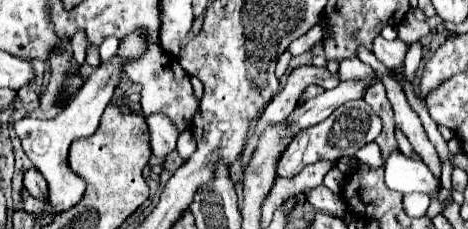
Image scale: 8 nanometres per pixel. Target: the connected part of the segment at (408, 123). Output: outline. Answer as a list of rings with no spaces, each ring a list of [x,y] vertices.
[[[358,46],[356,48],[356,58],[364,64],[368,64],[378,80],[384,84],[386,88],[386,94],[390,98],[390,104],[394,108],[394,118],[396,118],[396,126],[406,134],[406,138],[410,140],[414,152],[422,158],[422,162],[430,168],[430,172],[440,178],[440,158],[438,158],[438,152],[436,148],[432,146],[432,142],[428,140],[424,128],[422,128],[422,122],[418,118],[418,114],[410,108],[406,96],[404,96],[404,90],[402,86],[392,78],[392,72],[384,68],[382,62],[376,60],[376,56],[370,52],[370,48],[366,46]]]

